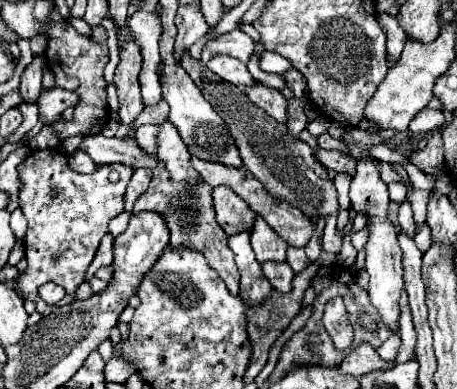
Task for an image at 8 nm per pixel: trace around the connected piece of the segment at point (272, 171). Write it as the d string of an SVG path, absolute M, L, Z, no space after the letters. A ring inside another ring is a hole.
M183 53L181 67L191 75L191 79L201 89L203 97L223 117L223 121L229 123L231 135L233 135L233 139L239 147L245 169L251 171L253 177L259 179L271 195L275 195L279 199L285 199L289 203L297 201L297 205L301 205L303 213L307 213L309 217L315 215L315 213L319 217L329 217L329 215L339 213L335 185L329 179L325 167L319 161L315 161L313 151L307 143L295 139L289 133L287 125L275 123L273 119L269 119L263 113L263 109L259 109L257 105L253 105L249 101L249 97L245 95L243 89L239 89L235 85L227 85L227 81L219 81L215 77L215 73L211 73L207 69L207 65L193 59L189 53Z

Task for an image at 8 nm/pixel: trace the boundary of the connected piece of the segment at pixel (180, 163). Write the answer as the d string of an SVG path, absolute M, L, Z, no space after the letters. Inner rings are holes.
M165 121L157 135L159 141L159 159L165 163L171 181L199 181L199 173L191 165L191 153L179 137L179 131L171 121Z

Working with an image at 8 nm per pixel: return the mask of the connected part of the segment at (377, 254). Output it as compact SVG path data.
M359 159L359 173L351 179L351 209L357 213L367 215L367 225L369 225L369 239L365 245L367 251L367 273L369 273L369 297L371 303L379 309L381 319L385 321L387 327L391 327L393 333L399 333L399 297L403 291L403 267L401 267L401 249L397 243L397 229L387 217L387 207L389 207L389 193L387 185L379 177L377 165L373 159Z

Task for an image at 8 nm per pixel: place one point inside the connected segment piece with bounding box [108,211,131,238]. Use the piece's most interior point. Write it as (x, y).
(117, 225)

